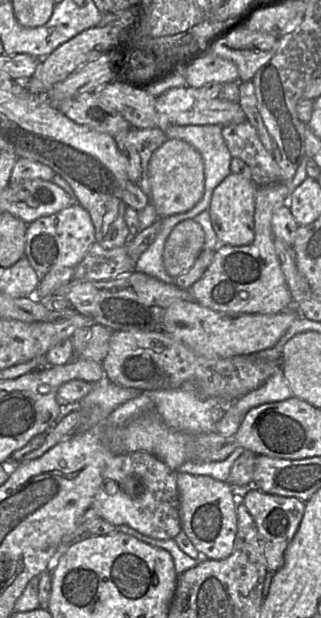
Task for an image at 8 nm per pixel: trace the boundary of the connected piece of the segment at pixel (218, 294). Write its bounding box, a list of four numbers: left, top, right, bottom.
[188,181,293,314]

